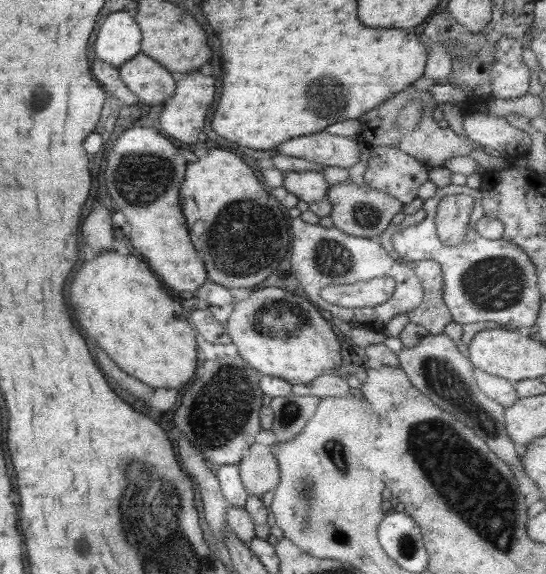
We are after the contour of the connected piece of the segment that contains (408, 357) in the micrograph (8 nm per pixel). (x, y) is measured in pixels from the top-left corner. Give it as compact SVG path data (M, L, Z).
M428 333L416 346L404 347L396 353L402 370L405 370L411 383L422 394L430 398L436 406L469 426L486 442L496 456L509 464L521 462L525 448L518 448L508 436L505 425L505 406L490 398L477 385L475 368L469 358L457 347L455 340L444 333L439 335Z

